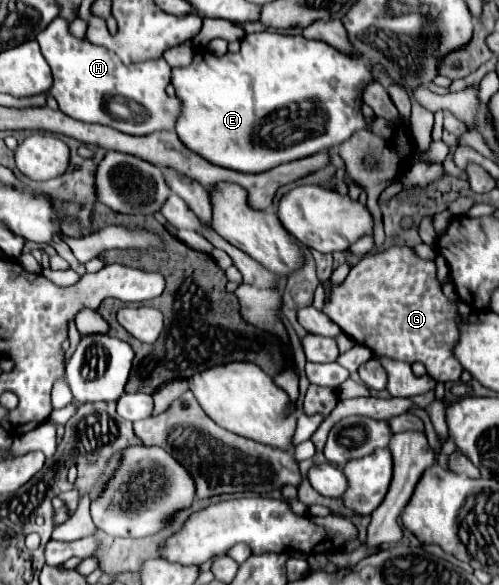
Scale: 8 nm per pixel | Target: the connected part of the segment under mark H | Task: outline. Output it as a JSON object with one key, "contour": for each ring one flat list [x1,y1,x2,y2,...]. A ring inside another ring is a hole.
{"contour":[[56,17,42,33,38,33,38,43,42,49,42,55,46,57,48,65,52,67,52,75,54,75,54,85,50,89,50,93,54,95,54,99,58,101,58,107,62,113,66,113,68,117,74,119,82,119,86,123,100,123,100,125,108,125,112,129,118,129,122,133,138,133,138,135,148,135,154,131,162,131,162,129,174,129,174,117,180,111,180,101,176,97,168,97,166,95,166,87,170,83,170,65,158,57,152,61,140,61,134,63,134,69,130,65,124,65,122,59,114,53,114,49,110,49,110,45,94,45,90,43,86,37,76,37,70,31,70,21],[110,99,120,99,128,105,138,105,140,111,134,111,138,115,134,115,132,119,120,119,114,117,108,111,108,101]]}

